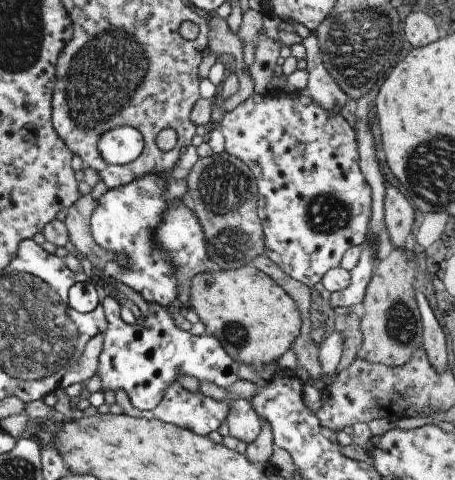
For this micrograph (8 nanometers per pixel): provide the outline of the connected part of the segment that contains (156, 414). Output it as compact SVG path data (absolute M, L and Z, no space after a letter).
M177 381L169 384L167 391L164 392L162 399L157 403L157 406L150 411L140 411L133 407L133 404L129 402L127 394L123 390L116 390L115 392L115 403L123 410L124 414L131 417L157 419L161 422L175 424L181 428L185 428L193 432L193 434L206 437L209 432L217 430L223 422L227 412L229 412L229 401L230 398L223 398L223 400L213 400L212 398L206 397L199 391L190 392L183 388Z

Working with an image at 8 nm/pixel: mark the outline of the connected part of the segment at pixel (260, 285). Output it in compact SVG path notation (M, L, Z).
M252 264L193 275L187 305L204 324L205 333L219 341L227 356L238 364L251 366L255 373L291 349L302 327L295 301Z

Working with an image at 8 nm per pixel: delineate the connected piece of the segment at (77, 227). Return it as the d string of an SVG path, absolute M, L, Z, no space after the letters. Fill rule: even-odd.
M90 193L80 195L77 202L68 208L62 221L67 230L68 241L75 246L79 256L82 255L85 258L91 250L97 250L89 230L89 217L95 210L97 201L91 197Z

